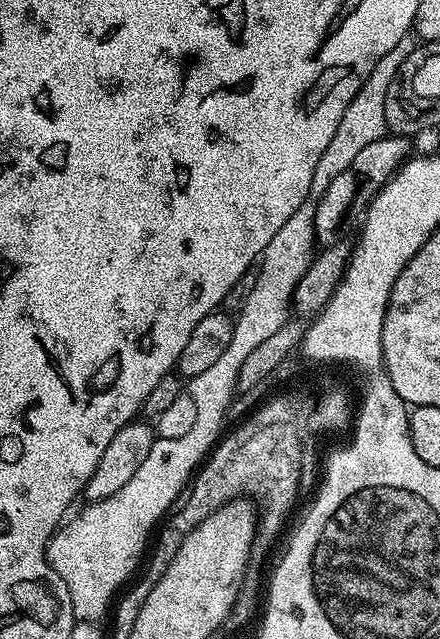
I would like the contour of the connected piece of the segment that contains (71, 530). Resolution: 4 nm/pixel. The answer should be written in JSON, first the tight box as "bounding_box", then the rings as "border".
{"bounding_box":[45,35,414,622],"border":[[[412,35],[395,42],[395,46],[387,50],[387,54],[379,58],[379,62],[375,62],[375,70],[371,70],[363,86],[359,86],[359,94],[351,98],[351,106],[343,110],[343,118],[339,118],[339,126],[315,166],[315,178],[311,178],[307,200],[303,202],[303,206],[299,206],[299,210],[295,210],[295,214],[291,214],[291,218],[287,218],[287,222],[283,222],[283,226],[279,226],[275,238],[267,242],[259,257],[257,285],[255,290],[251,290],[251,294],[247,294],[247,302],[243,302],[240,312],[236,313],[231,346],[227,346],[227,350],[219,354],[219,359],[208,370],[203,370],[203,374],[188,381],[187,394],[191,402],[195,402],[197,411],[191,431],[183,434],[183,438],[174,440],[154,439],[147,458],[143,458],[143,466],[135,470],[131,482],[127,482],[123,490],[111,494],[111,498],[86,503],[86,508],[74,520],[66,519],[49,540],[45,557],[49,559],[55,574],[63,578],[67,594],[71,594],[73,615],[78,621],[97,622],[105,611],[110,611],[118,595],[117,587],[136,570],[137,563],[141,560],[141,551],[145,548],[149,531],[151,536],[158,527],[157,519],[166,511],[165,516],[178,503],[179,497],[186,491],[203,461],[221,439],[221,427],[225,424],[229,403],[233,400],[233,394],[238,391],[236,378],[239,376],[239,368],[246,361],[247,354],[290,319],[293,291],[295,286],[299,286],[299,278],[303,278],[315,255],[313,227],[316,204],[327,190],[331,178],[335,178],[335,174],[342,170],[347,170],[347,166],[351,166],[352,160],[357,157],[359,150],[363,150],[363,146],[386,135],[385,91],[387,86],[391,86],[395,74],[399,74],[399,66],[403,66],[407,54],[411,54],[414,47]]]}

